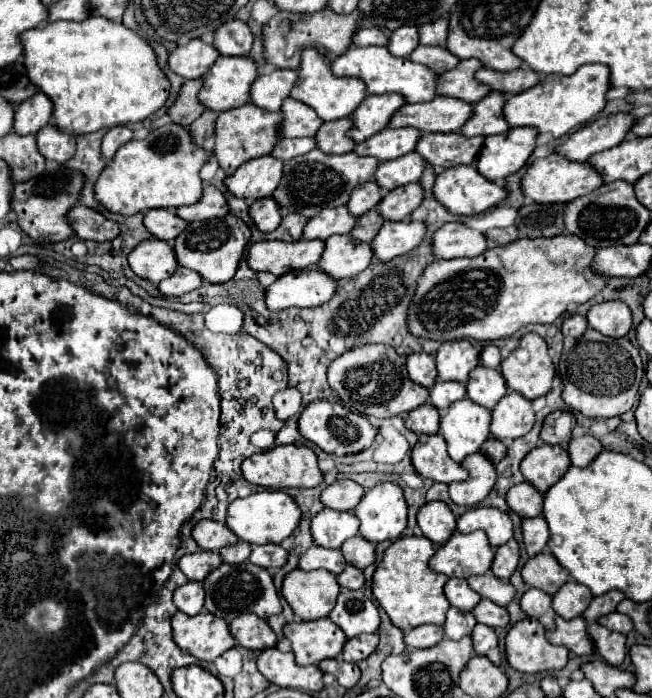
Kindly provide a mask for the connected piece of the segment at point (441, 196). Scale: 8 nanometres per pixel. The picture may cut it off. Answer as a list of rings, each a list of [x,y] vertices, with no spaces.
[[[473,164],[443,170],[435,180],[435,198],[453,214],[481,214],[507,196],[505,186],[477,174]]]

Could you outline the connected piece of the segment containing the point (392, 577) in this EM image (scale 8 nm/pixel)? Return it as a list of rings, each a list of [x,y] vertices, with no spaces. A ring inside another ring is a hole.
[[[399,538],[383,554],[381,564],[373,574],[371,592],[379,606],[387,612],[391,622],[399,630],[409,632],[419,624],[443,624],[449,610],[449,602],[443,594],[443,586],[449,580],[445,574],[435,574],[429,570],[427,562],[435,554],[435,546],[427,538]]]

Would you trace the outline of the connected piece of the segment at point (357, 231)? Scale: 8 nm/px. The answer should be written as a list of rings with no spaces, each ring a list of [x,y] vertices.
[[[369,210],[367,214],[363,214],[357,220],[357,226],[351,230],[351,236],[359,242],[367,242],[371,244],[371,238],[375,238],[375,234],[379,232],[379,226],[383,224],[383,220],[379,218],[377,210]]]

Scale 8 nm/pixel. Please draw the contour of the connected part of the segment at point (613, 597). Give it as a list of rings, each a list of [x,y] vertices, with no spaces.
[[[611,590],[611,592],[603,594],[603,596],[597,596],[597,598],[591,600],[589,608],[583,612],[583,618],[585,618],[587,622],[595,622],[599,616],[615,612],[617,604],[619,604],[623,598],[625,598],[625,594],[619,592],[619,590]]]

